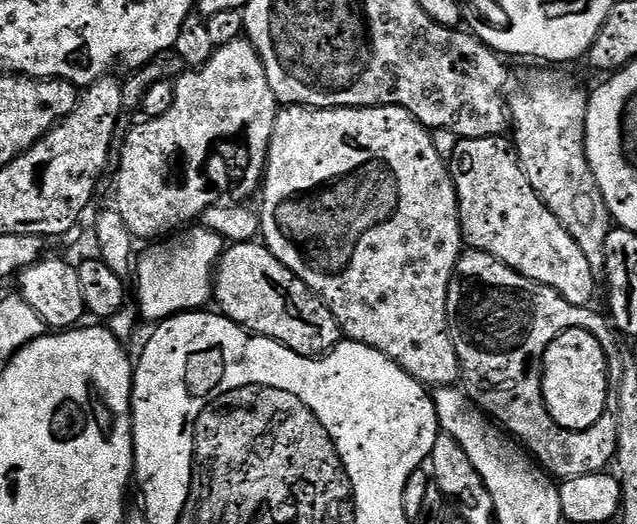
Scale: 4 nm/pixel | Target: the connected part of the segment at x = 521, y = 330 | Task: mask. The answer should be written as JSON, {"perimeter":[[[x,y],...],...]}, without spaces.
{"perimeter":[[[464,249],[451,277],[447,297],[447,332],[455,345],[461,382],[467,395],[556,480],[601,474],[615,461],[617,420],[614,409],[608,408],[596,424],[585,431],[562,430],[546,410],[542,394],[543,357],[546,349],[567,329],[585,329],[586,332],[591,332],[600,342],[608,360],[620,357],[621,349],[615,343],[616,331],[604,315],[603,318],[595,308],[569,304],[569,300],[565,300],[565,296],[553,288],[521,276],[501,260],[480,250]]]}

